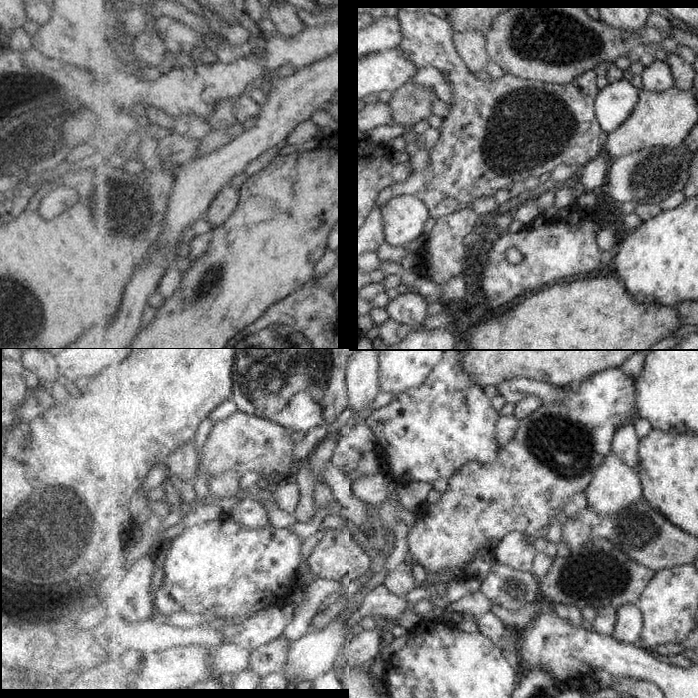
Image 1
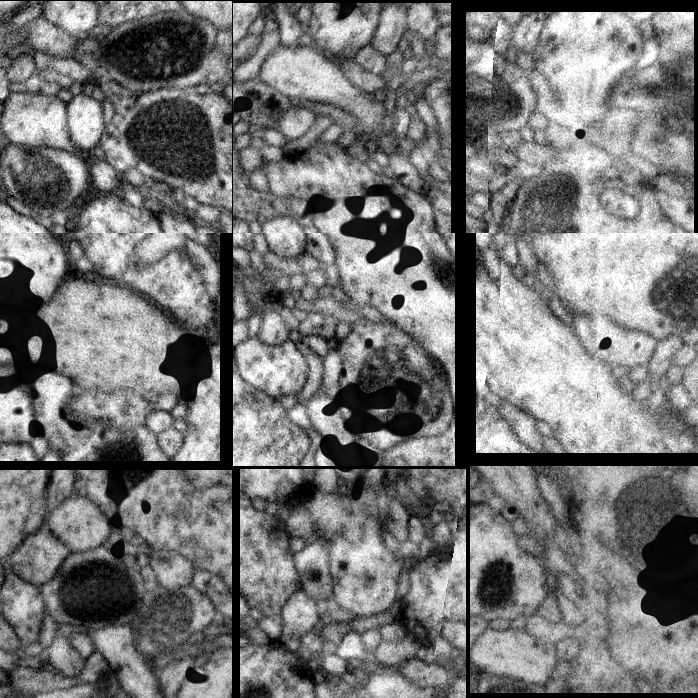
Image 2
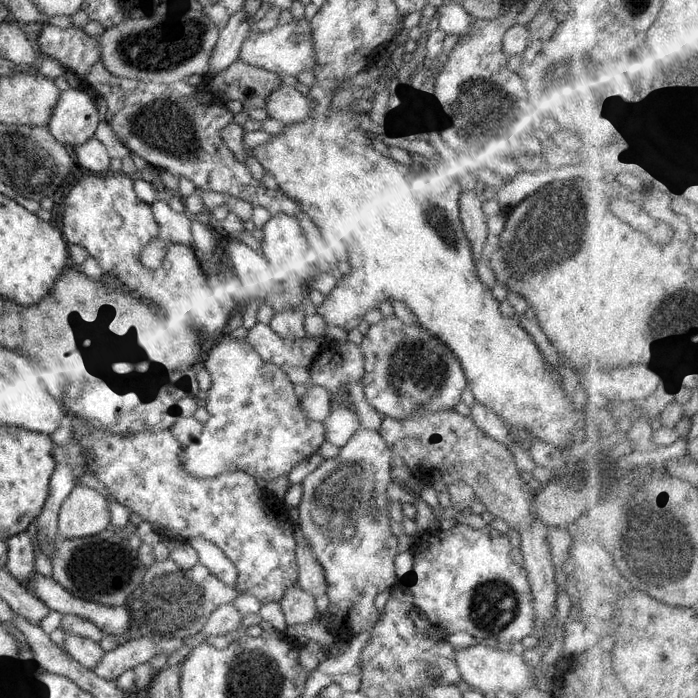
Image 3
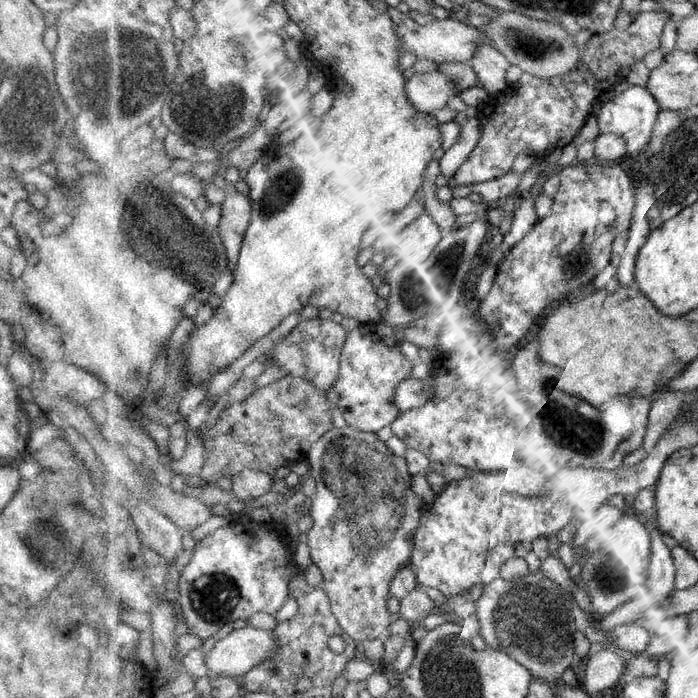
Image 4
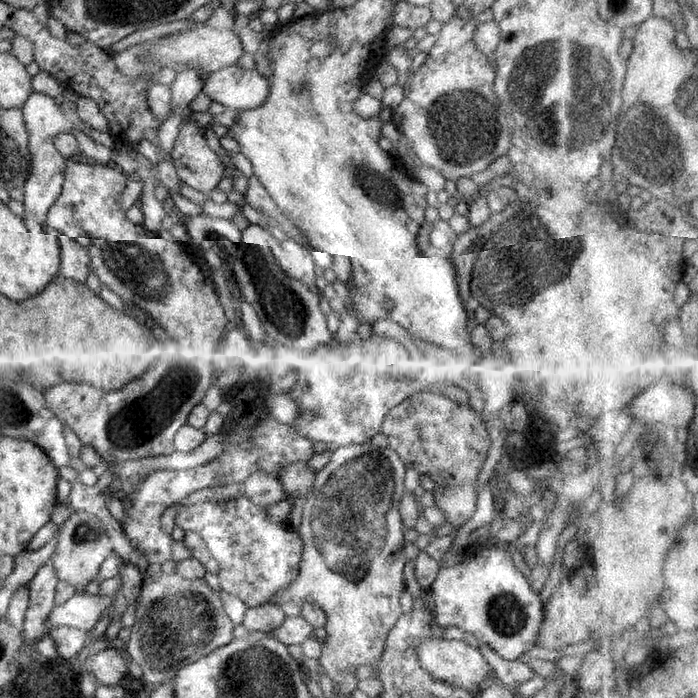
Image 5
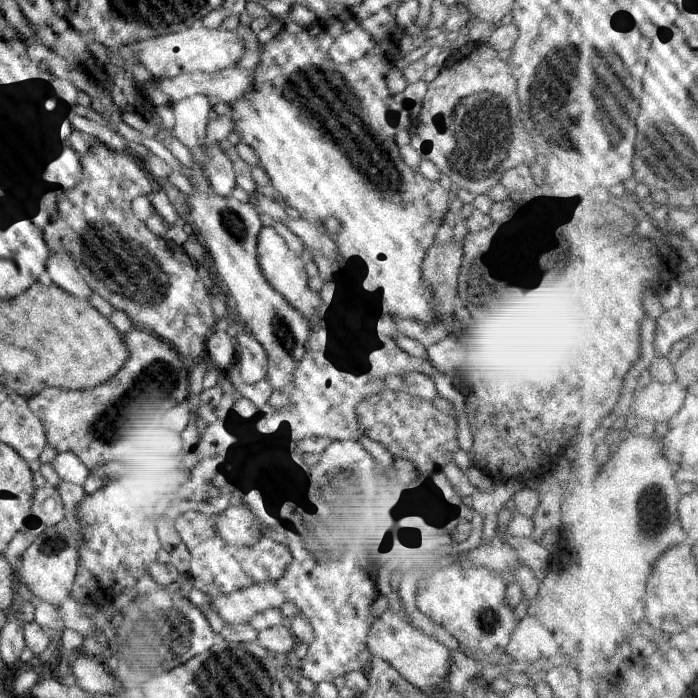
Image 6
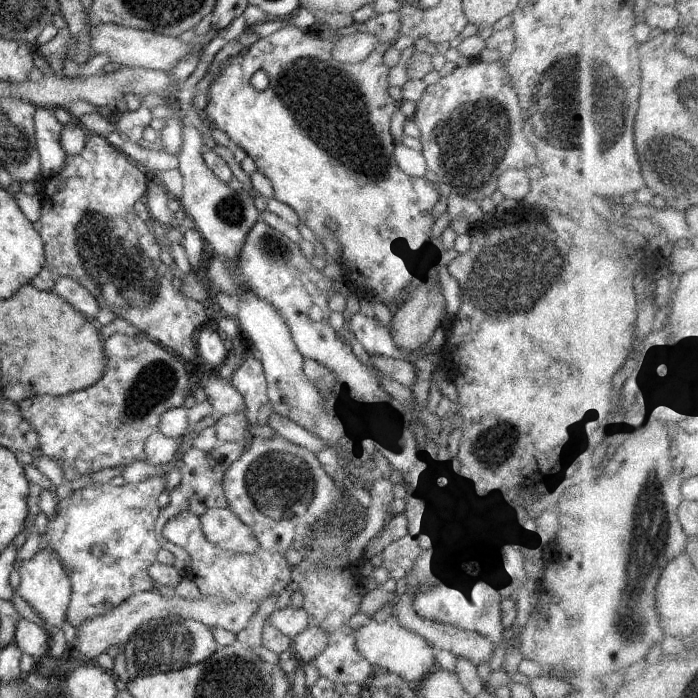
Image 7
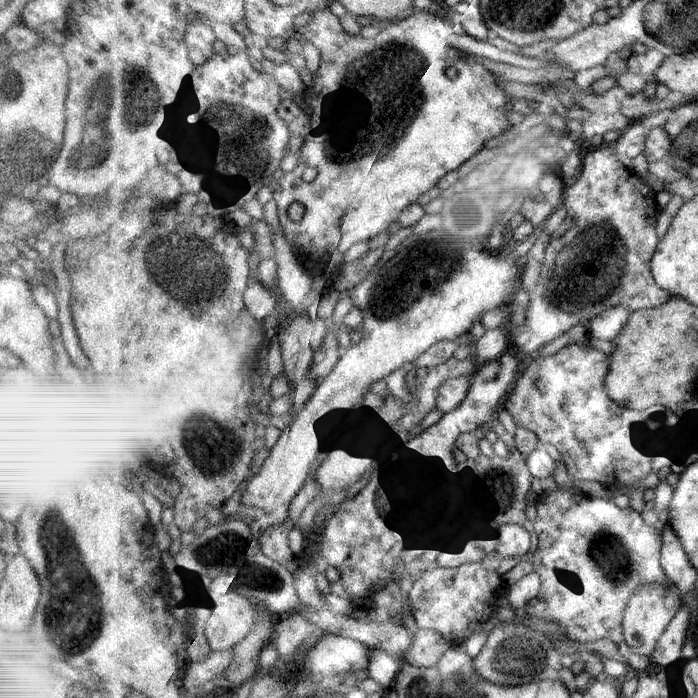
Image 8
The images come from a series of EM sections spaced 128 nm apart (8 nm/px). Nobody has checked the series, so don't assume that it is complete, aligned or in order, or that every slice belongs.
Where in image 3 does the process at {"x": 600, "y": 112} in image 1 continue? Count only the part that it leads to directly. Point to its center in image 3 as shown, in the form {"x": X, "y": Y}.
{"x": 75, "y": 120}

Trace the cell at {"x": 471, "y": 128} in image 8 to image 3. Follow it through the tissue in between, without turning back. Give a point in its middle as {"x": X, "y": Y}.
{"x": 398, "y": 211}

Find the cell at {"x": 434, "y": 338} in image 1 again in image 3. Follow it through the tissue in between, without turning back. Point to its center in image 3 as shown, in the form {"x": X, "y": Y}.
{"x": 272, "y": 348}

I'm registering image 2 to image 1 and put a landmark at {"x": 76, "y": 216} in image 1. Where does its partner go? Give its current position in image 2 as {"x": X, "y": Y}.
{"x": 607, "y": 214}

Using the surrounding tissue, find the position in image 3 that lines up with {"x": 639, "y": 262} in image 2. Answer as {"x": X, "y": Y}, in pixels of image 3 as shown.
{"x": 634, "y": 286}

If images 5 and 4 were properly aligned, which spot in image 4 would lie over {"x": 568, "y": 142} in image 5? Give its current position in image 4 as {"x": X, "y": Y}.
{"x": 109, "y": 127}

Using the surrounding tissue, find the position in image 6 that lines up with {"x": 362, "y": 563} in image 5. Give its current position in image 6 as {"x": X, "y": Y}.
{"x": 341, "y": 563}

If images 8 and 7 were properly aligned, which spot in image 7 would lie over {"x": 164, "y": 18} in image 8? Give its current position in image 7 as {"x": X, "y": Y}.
{"x": 537, "y": 27}

